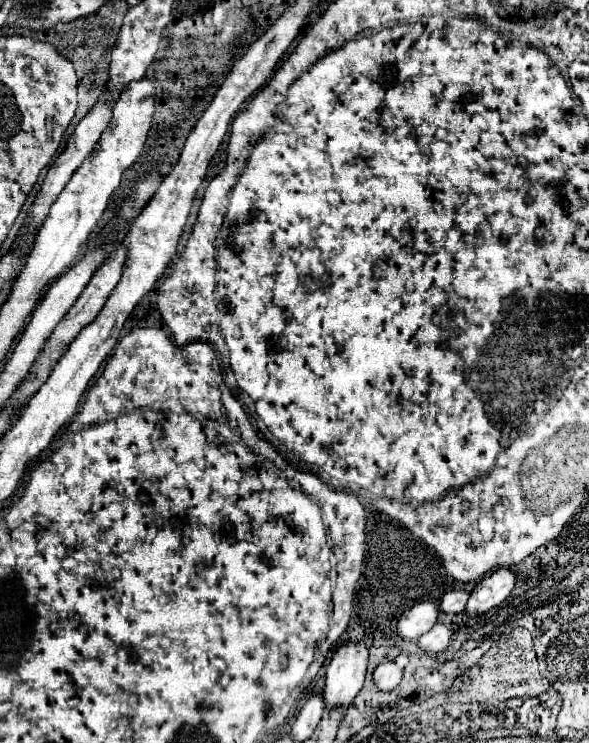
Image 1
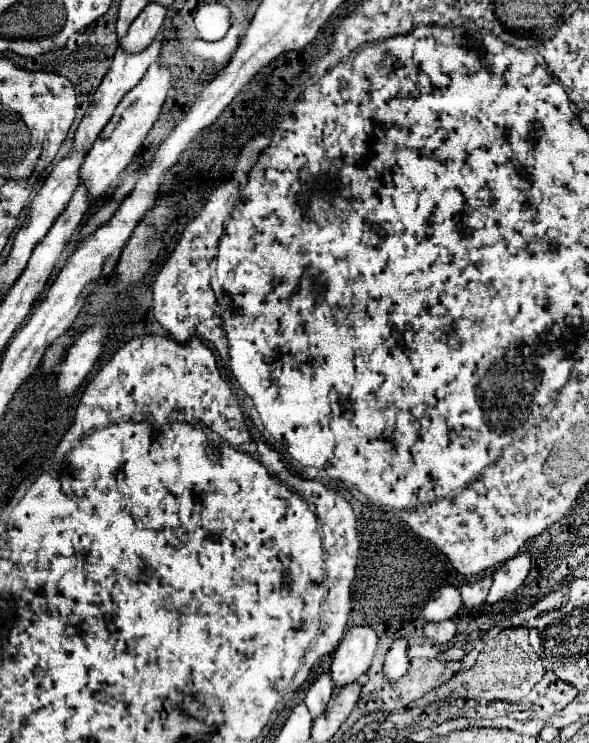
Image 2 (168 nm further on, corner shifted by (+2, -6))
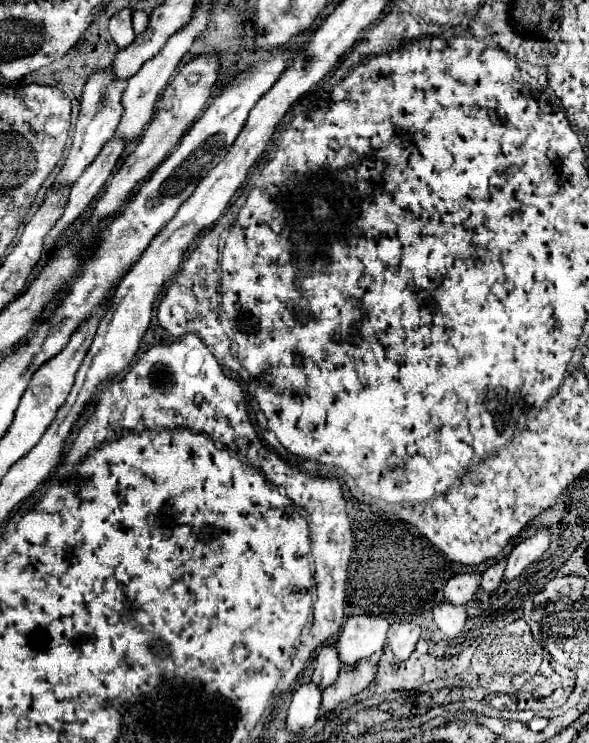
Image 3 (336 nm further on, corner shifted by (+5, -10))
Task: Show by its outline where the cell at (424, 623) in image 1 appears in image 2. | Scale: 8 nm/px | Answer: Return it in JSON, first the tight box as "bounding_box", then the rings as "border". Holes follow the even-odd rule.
{"bounding_box":[421,585,463,623],"border":[[[445,585],[441,587],[435,597],[427,603],[427,607],[423,609],[421,617],[425,623],[429,621],[443,621],[443,619],[451,619],[459,607],[463,605],[463,599],[461,599],[461,593],[457,587],[453,585]]]}

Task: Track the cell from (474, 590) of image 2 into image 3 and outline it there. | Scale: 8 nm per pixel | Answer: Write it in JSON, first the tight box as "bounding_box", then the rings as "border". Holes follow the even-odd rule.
{"bounding_box":[480,559,506,593],"border":[[[502,559],[502,561],[498,561],[498,563],[494,563],[494,565],[490,565],[490,567],[482,573],[482,579],[480,579],[480,589],[482,589],[482,591],[492,593],[492,591],[500,585],[500,579],[502,579],[504,567],[506,567],[504,559]]]}

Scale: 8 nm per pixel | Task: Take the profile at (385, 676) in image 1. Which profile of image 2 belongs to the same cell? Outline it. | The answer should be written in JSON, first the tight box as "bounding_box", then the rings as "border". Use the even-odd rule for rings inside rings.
{"bounding_box":[385,639,409,679],"border":[[[395,639],[391,649],[387,651],[387,659],[385,659],[385,675],[389,679],[399,679],[407,673],[409,669],[409,657],[407,657],[407,647],[409,647],[409,641],[407,639]]]}

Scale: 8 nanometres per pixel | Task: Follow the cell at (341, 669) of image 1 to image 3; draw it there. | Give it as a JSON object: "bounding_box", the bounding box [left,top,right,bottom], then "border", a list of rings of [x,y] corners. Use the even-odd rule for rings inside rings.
{"bounding_box":[336,615,388,667],"border":[[[368,615],[348,617],[336,643],[340,663],[346,667],[354,667],[364,659],[370,659],[376,651],[384,647],[386,631],[388,621],[382,617]]]}

